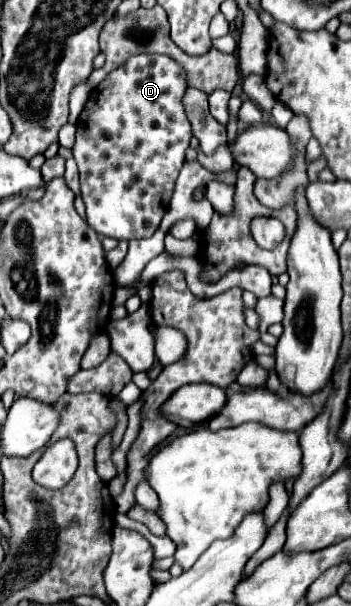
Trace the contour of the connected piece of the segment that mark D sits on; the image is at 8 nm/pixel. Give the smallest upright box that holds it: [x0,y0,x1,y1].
[72,55,192,241]

